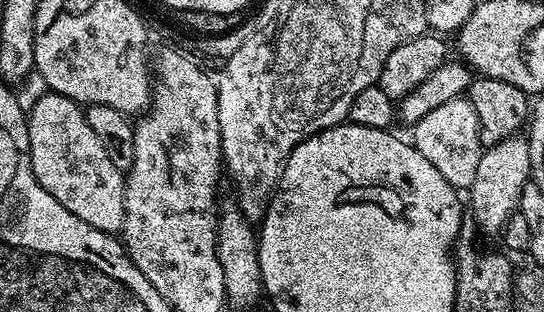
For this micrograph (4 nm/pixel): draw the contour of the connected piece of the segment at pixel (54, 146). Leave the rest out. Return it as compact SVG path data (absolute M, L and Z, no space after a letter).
M44 92L44 95L27 111L28 151L30 164L38 184L62 204L62 208L74 212L78 220L86 220L90 228L98 228L107 234L119 235L124 228L124 179L125 175L114 168L114 160L106 152L102 140L98 140L82 109L81 103L70 100L61 94Z

